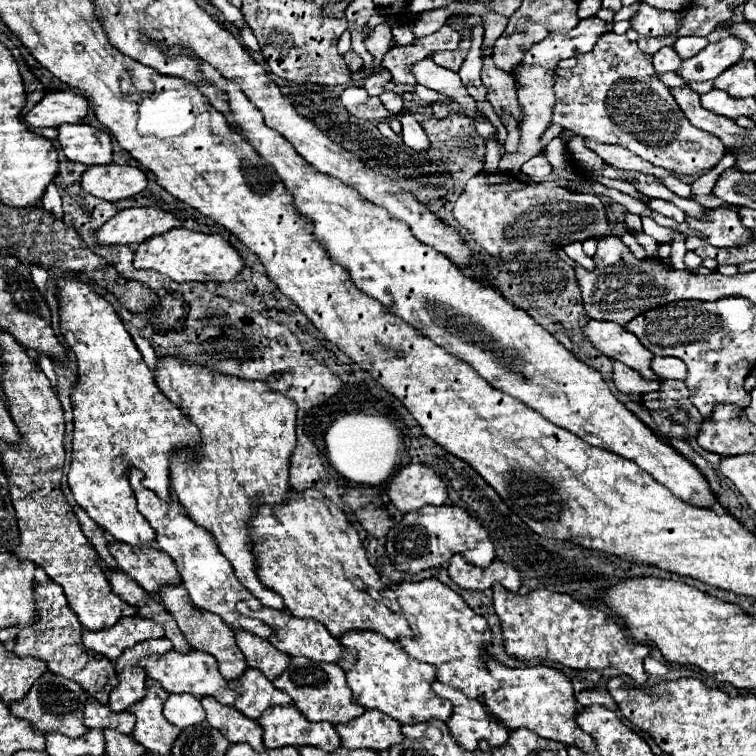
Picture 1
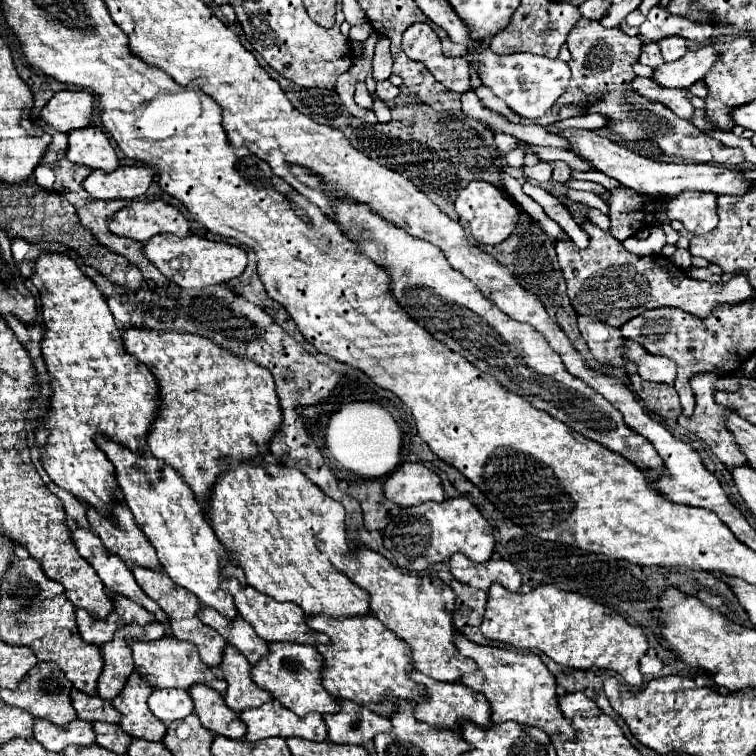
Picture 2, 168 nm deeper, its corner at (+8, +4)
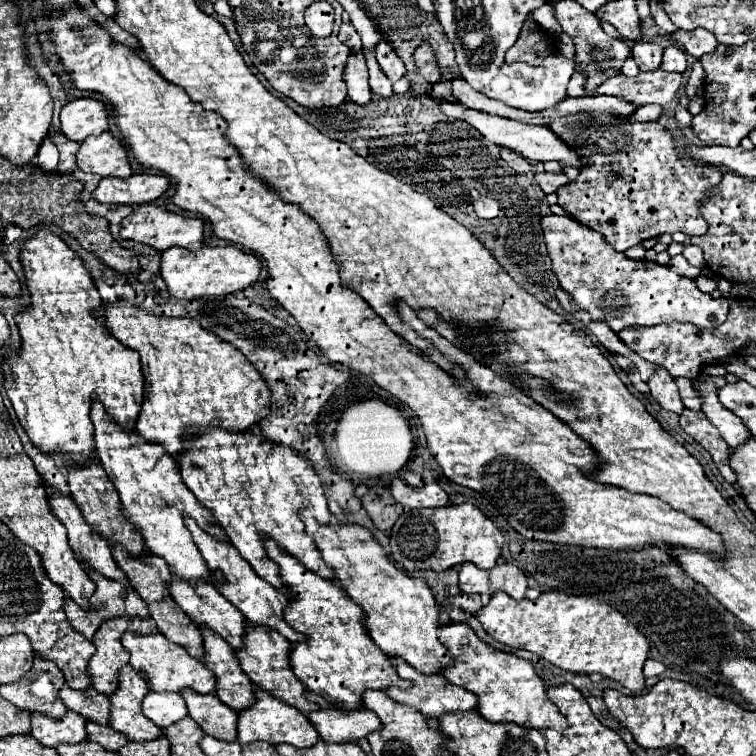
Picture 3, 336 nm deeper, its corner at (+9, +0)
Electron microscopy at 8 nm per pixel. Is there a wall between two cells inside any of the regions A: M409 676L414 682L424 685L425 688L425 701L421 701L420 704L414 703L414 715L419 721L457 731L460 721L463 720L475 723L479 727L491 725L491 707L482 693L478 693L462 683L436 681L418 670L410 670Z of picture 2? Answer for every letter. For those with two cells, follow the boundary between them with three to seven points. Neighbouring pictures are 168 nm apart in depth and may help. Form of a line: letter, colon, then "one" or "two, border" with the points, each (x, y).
A: one

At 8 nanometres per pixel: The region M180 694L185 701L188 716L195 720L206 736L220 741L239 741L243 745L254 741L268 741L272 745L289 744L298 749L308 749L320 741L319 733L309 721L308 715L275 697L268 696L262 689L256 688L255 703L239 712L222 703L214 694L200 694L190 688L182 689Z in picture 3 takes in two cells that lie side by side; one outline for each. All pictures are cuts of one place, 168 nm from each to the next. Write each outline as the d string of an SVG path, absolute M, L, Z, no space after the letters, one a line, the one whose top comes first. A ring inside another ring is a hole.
M193 689L180 691L188 716L195 720L206 736L223 742L238 741L238 712L220 701L214 694L200 694Z
M262 689L255 690L255 703L247 709L238 712L238 741L243 745L254 743L254 741L268 741L272 745L289 744L298 749L308 749L320 741L319 733L309 721L308 715L301 711L278 701L275 697L268 696Z

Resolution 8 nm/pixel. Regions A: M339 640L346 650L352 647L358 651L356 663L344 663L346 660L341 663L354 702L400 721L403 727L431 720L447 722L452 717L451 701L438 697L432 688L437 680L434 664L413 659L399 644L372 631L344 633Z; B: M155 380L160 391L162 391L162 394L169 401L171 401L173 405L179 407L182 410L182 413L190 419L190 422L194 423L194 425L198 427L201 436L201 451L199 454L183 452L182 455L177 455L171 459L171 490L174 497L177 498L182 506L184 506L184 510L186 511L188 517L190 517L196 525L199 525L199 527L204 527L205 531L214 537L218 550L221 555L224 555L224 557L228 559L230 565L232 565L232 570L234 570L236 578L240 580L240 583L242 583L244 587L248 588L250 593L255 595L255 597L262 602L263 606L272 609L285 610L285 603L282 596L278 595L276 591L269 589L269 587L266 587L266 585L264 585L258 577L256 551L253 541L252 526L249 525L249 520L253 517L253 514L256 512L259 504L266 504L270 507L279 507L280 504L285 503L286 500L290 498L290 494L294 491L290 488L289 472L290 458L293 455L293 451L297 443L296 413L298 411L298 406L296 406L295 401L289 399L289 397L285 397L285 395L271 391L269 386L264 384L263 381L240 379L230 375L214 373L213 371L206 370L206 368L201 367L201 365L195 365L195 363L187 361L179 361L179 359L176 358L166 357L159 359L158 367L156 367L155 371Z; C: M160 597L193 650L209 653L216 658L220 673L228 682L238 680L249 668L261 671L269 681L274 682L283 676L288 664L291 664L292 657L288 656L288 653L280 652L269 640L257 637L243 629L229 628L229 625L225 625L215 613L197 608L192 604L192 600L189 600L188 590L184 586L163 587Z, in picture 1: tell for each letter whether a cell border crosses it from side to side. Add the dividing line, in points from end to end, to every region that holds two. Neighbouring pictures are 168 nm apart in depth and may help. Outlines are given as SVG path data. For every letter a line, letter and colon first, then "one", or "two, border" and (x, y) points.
A: one
B: one
C: two, border (233, 628), (235, 643), (249, 667)

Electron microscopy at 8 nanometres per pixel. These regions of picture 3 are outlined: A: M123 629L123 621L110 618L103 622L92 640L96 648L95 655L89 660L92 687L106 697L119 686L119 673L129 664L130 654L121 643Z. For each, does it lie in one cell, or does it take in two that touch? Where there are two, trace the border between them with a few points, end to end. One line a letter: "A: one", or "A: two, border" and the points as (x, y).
A: one

